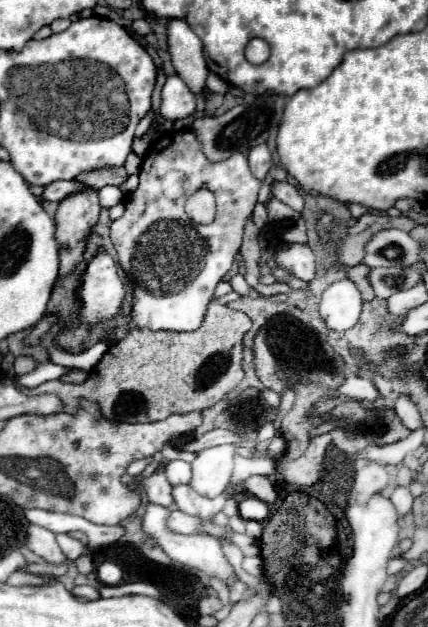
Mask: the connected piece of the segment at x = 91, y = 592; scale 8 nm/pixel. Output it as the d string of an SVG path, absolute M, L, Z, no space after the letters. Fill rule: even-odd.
M77 585L71 593L73 593L73 595L79 595L79 597L85 597L85 599L89 599L89 601L95 601L95 599L101 597L101 595L99 595L99 589L93 587L93 585L83 585L83 587Z

